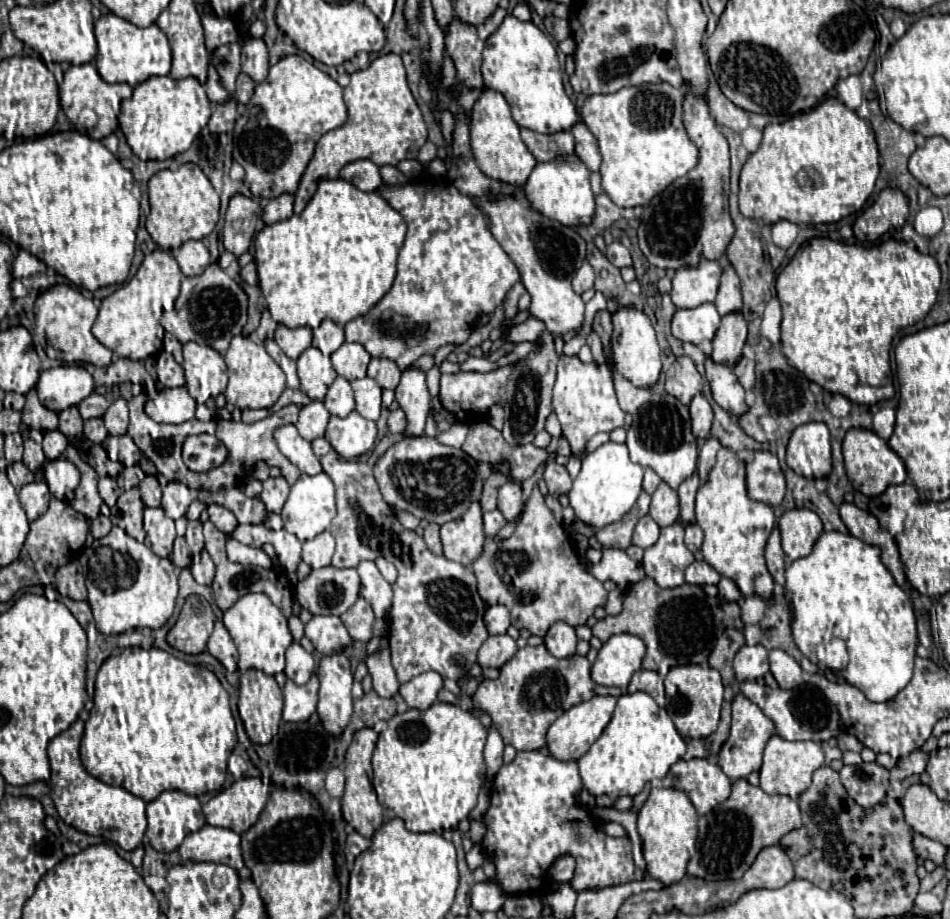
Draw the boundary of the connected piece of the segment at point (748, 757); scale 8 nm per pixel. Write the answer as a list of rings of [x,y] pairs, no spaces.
[[[737,694],[733,698],[731,706],[733,706],[731,736],[727,738],[727,742],[723,744],[723,748],[719,752],[719,766],[731,780],[739,780],[761,768],[763,748],[765,748],[767,740],[773,736],[773,722],[763,714],[763,710],[757,704],[753,704],[743,694]]]

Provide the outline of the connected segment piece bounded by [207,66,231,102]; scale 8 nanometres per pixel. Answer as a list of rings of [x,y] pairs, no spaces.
[[[213,66],[208,68],[208,77],[207,77],[207,96],[211,102],[225,102],[231,94],[221,86],[219,82],[219,74]]]

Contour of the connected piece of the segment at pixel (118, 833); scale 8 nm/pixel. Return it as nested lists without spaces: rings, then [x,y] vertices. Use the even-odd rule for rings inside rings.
[[[75,720],[65,732],[49,740],[49,762],[51,762],[51,798],[55,802],[55,808],[63,822],[69,826],[91,834],[91,836],[103,836],[121,846],[123,850],[135,850],[147,828],[147,816],[145,816],[145,802],[137,796],[133,796],[129,790],[121,786],[109,786],[95,776],[91,776],[79,758],[79,742],[83,736],[83,720]]]

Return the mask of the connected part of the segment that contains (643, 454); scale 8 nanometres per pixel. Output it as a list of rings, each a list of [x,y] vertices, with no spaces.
[[[653,394],[651,400],[633,414],[633,424],[627,432],[627,448],[633,462],[653,468],[673,490],[679,488],[697,466],[697,442],[691,432],[689,408],[669,394]]]

